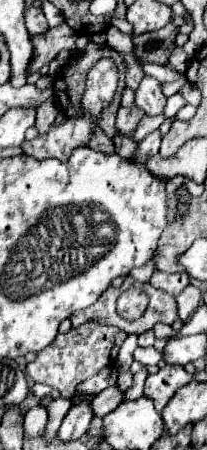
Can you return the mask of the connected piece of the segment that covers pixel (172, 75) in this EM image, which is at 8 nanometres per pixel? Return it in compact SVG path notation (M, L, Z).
M140 60L138 63L142 66L146 75L152 75L153 78L160 82L174 81L181 75L178 72L172 71L172 69L168 67L168 63L166 63L166 65L156 65L148 62L142 62Z

